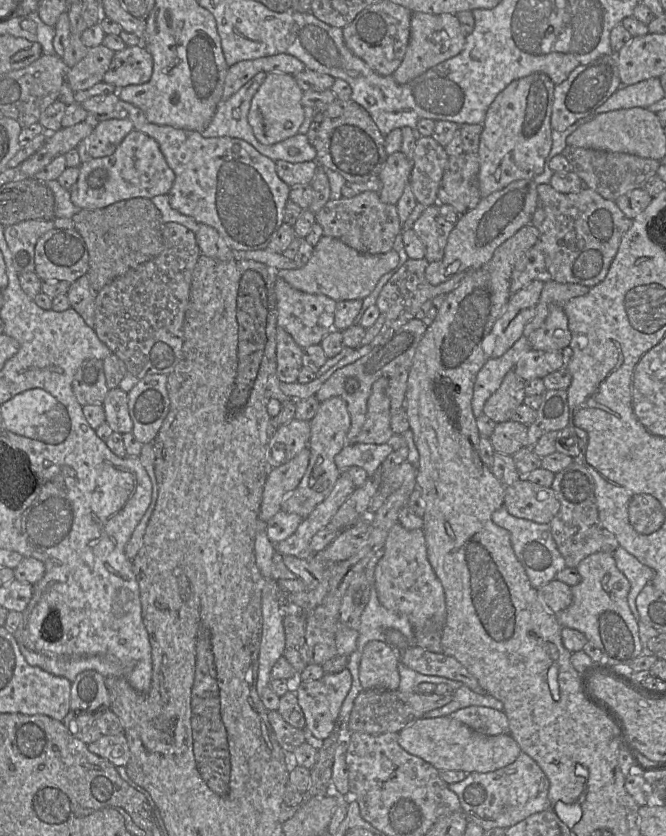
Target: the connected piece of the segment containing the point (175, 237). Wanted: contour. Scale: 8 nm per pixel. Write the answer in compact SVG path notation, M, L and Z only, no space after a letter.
M178 223L163 224L162 244L162 251L158 256L117 277L100 290L95 298L95 333L110 351L124 362L128 373L138 379L149 374L168 375L179 363L193 271L201 255L195 233Z

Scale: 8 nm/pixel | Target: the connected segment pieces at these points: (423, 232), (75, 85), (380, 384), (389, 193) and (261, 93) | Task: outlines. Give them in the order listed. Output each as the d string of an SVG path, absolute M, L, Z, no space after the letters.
M438 204L425 208L413 225L413 231L425 246L425 259L431 263L443 259L445 247L454 224L440 213Z
M104 45L89 48L87 55L72 68L68 68L66 82L70 88L82 91L103 82L115 52Z
M381 377L372 386L372 391L368 399L366 421L355 443L366 444L390 444L394 450L398 450L403 446L407 446L401 435L395 434L390 426L390 398L387 395L388 379Z
M402 151L395 152L385 161L378 178L381 181L380 199L387 204L396 205L404 189L409 185L412 161Z
M267 73L266 78L254 95L248 113L248 122L257 140L264 145L273 145L299 133L305 117L302 105L303 91L291 74Z

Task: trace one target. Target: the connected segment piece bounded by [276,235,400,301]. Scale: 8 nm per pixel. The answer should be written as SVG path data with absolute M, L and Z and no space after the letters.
M324 235L316 246L309 262L302 268L278 270L280 277L293 288L309 294L321 294L335 301L363 300L375 289L380 278L399 264L399 255L391 250L384 254L364 254L349 247L337 238Z

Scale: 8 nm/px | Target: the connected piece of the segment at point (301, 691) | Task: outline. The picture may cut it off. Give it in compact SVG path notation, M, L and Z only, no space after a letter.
M348 669L335 674L325 674L322 678L314 681L293 681L291 692L297 695L298 703L306 720L306 729L309 740L321 743L333 733L337 727L337 719L342 704L350 691L352 676Z

